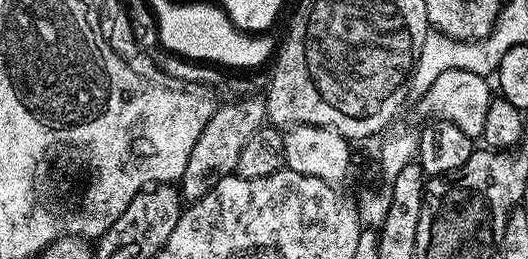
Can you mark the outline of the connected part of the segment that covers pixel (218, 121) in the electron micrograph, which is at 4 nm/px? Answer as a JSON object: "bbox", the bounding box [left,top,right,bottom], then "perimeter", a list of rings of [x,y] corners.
{"bbox":[182,97,268,203],"perimeter":[[[263,97],[243,98],[222,105],[216,109],[214,116],[202,128],[202,136],[198,136],[198,144],[194,144],[194,152],[190,152],[190,160],[186,160],[186,172],[182,179],[182,194],[189,203],[197,202],[218,180],[229,177],[238,164],[238,156],[242,153],[242,144],[254,136],[260,127],[265,125],[268,117],[268,103]]]}

